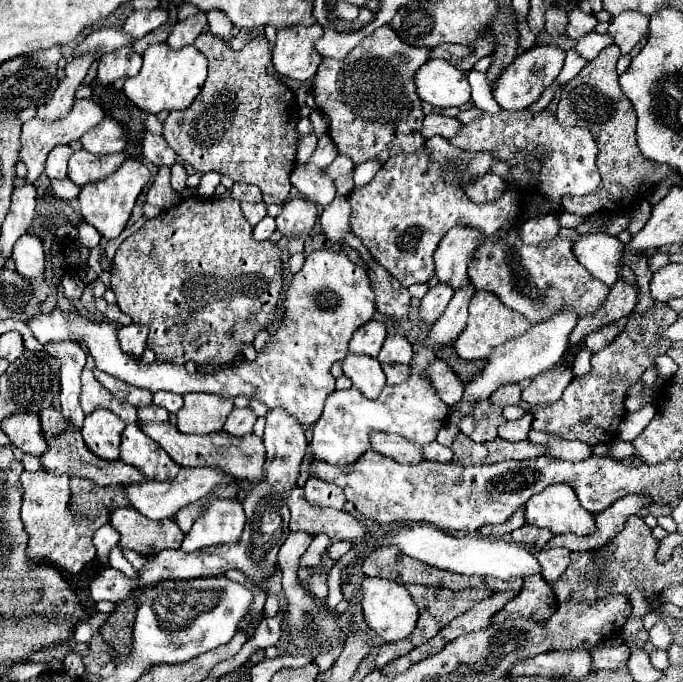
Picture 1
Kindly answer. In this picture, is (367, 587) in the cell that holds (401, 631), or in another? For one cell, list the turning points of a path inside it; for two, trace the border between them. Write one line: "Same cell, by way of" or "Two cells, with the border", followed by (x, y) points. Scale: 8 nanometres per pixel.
Same cell, by way of (376, 604)

